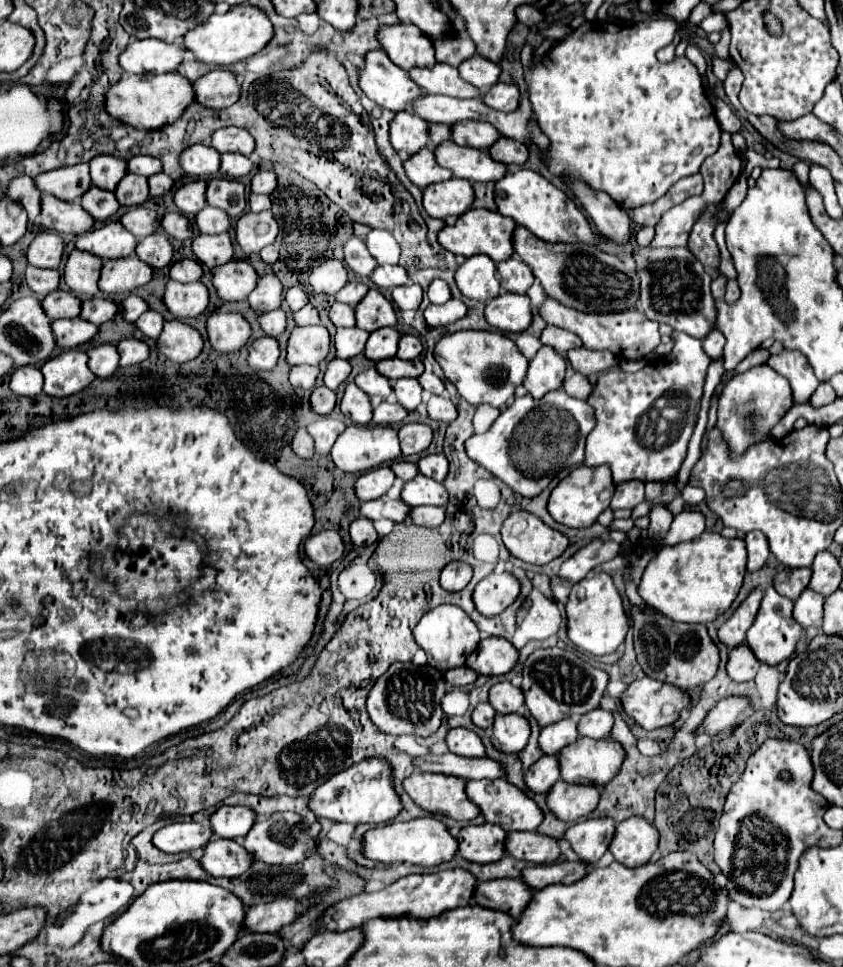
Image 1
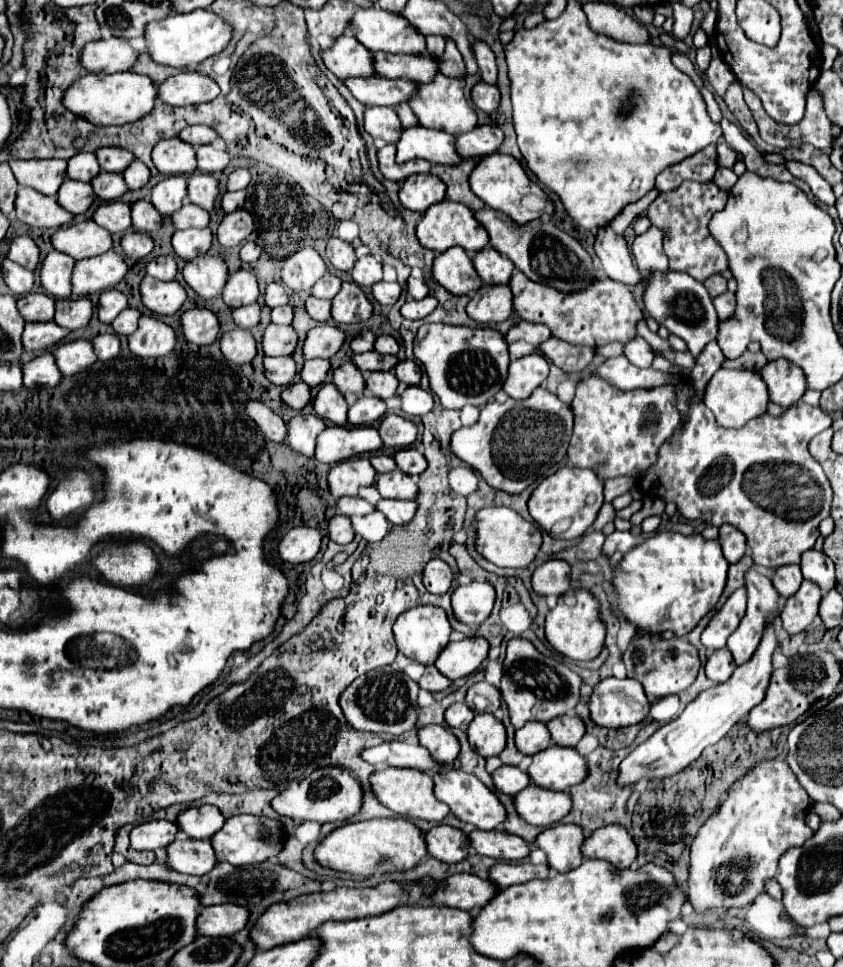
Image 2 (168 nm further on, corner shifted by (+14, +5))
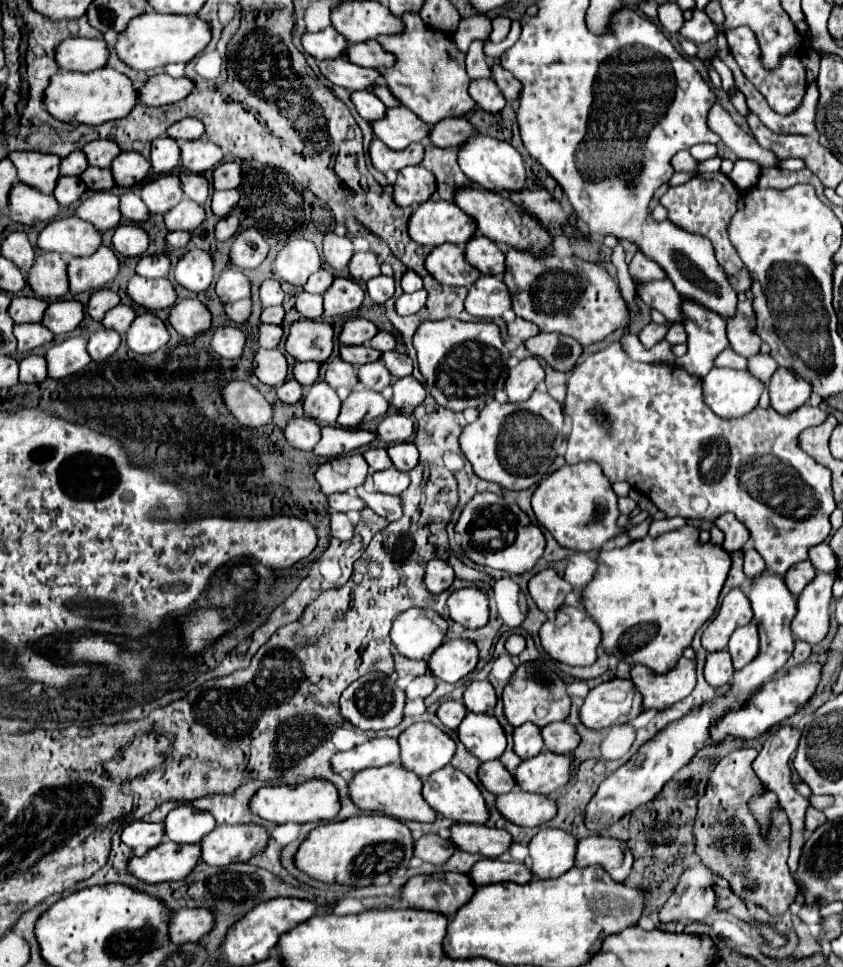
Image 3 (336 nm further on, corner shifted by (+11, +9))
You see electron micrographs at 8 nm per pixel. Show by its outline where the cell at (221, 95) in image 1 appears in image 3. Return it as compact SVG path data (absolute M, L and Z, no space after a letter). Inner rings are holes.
M158 74L158 76L152 76L140 88L138 98L148 106L164 106L186 98L192 90L194 90L194 80L188 76L172 78L170 74Z

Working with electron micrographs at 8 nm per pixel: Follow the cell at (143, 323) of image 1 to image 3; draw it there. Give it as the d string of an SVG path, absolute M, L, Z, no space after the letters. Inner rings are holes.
M118 304L116 308L112 308L112 310L104 316L102 324L104 324L106 328L116 330L118 334L126 334L134 318L136 318L136 310L134 310L130 304Z

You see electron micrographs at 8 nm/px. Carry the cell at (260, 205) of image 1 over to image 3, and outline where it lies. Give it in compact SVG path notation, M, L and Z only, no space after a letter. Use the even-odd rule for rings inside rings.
M222 190L222 192L214 192L212 196L212 212L216 216L228 216L230 210L238 204L240 200L240 190Z

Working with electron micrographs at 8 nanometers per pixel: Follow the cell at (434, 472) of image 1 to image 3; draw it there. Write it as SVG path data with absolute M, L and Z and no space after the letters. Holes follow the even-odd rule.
M402 442L402 444L394 444L388 448L388 456L392 458L394 466L402 472L408 472L412 468L416 468L418 464L418 448L412 442Z

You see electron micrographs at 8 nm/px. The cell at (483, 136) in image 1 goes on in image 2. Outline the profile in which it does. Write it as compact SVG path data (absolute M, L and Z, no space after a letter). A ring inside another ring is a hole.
M437 72L433 82L417 84L417 92L415 92L415 96L409 98L409 106L415 112L419 124L425 128L443 130L443 132L457 136L461 132L469 132L477 126L477 114L465 98L465 80L463 78L451 78L451 76Z

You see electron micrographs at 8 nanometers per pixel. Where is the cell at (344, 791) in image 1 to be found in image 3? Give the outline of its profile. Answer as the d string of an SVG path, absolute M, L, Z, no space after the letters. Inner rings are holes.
M306 780L302 784L294 786L270 786L270 788L260 788L254 798L252 798L252 812L260 816L262 820L286 824L286 822L316 822L316 820L334 820L336 814L340 812L340 796L336 786L330 780Z

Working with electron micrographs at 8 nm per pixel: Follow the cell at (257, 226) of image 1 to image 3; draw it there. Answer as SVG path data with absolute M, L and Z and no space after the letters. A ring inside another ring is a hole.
M228 214L228 216L220 218L220 222L216 224L216 238L218 238L220 242L230 240L238 230L240 230L240 220L238 220L238 216L236 216L236 214Z

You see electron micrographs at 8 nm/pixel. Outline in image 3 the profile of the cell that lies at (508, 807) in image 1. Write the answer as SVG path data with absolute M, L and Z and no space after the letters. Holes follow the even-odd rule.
M450 764L424 780L422 796L436 812L454 822L486 824L490 818L480 788Z

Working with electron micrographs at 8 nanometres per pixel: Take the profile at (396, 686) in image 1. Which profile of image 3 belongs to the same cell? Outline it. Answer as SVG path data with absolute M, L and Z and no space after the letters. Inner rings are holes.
M368 672L358 680L354 680L342 692L340 712L348 722L352 722L360 730L384 730L384 728L394 728L402 722L404 704L406 696L398 684L394 684L384 672Z

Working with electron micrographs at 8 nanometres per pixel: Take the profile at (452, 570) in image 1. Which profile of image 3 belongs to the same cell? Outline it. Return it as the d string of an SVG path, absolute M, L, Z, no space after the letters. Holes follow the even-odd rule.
M434 558L426 564L426 576L424 576L424 584L428 586L428 590L432 594L440 594L444 590L448 590L454 582L454 570L446 560Z

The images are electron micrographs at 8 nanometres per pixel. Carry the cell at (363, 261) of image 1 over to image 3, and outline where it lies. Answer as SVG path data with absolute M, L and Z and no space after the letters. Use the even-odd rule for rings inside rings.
M328 232L324 236L324 260L334 268L334 270L344 270L348 268L348 260L354 254L354 246L350 238L338 236L334 232Z

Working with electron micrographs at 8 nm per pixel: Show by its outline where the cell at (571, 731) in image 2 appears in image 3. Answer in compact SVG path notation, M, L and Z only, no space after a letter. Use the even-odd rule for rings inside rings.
M566 720L560 724L548 724L548 728L542 728L542 738L548 750L562 752L562 754L572 754L574 748L580 744L580 736L576 728Z

